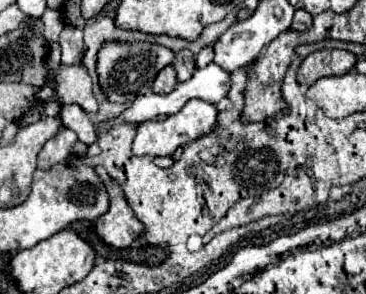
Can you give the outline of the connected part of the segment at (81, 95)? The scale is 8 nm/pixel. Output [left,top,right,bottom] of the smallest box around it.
[57,61,99,113]

